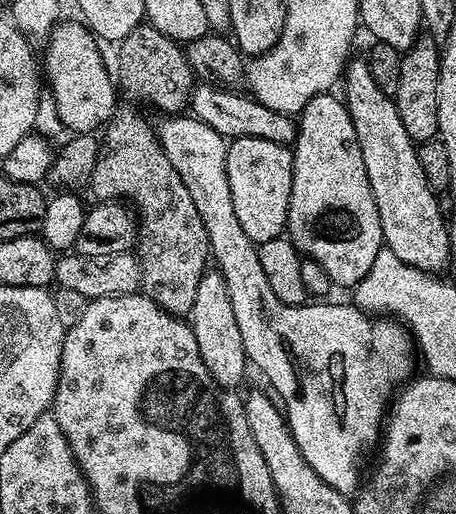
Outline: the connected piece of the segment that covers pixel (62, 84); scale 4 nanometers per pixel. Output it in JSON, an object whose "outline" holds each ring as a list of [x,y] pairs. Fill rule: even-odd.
{"outline":[[[79,19],[66,20],[56,24],[46,41],[42,52],[42,72],[65,129],[76,134],[92,134],[103,129],[117,111],[118,88],[113,73],[111,76],[104,69],[104,56],[99,48],[101,45],[97,37],[92,35],[92,29]]]}

